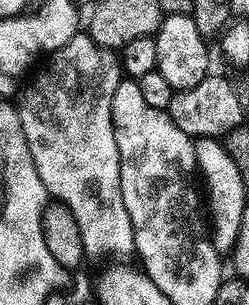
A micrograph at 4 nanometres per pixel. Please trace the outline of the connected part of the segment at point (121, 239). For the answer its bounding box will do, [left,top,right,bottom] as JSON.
[16,34,133,257]

